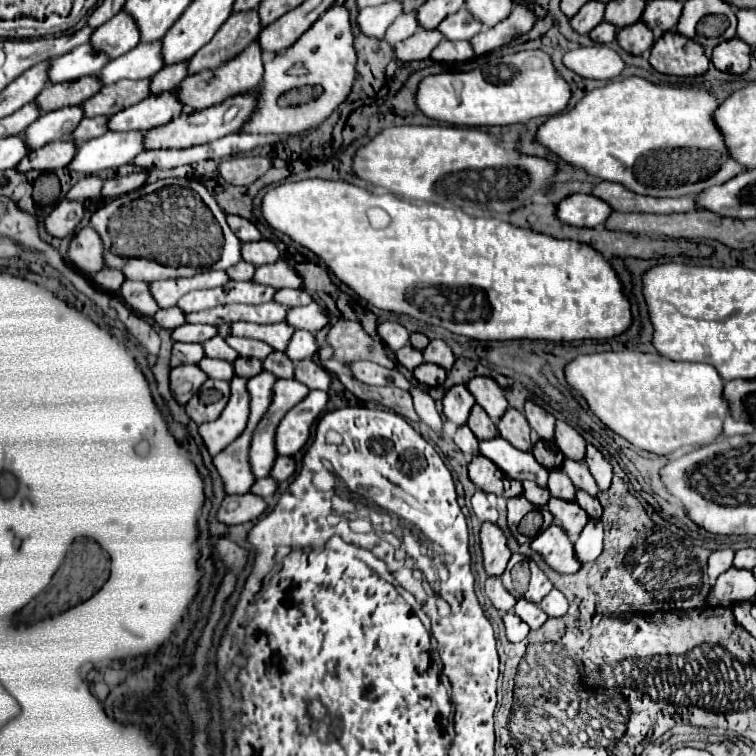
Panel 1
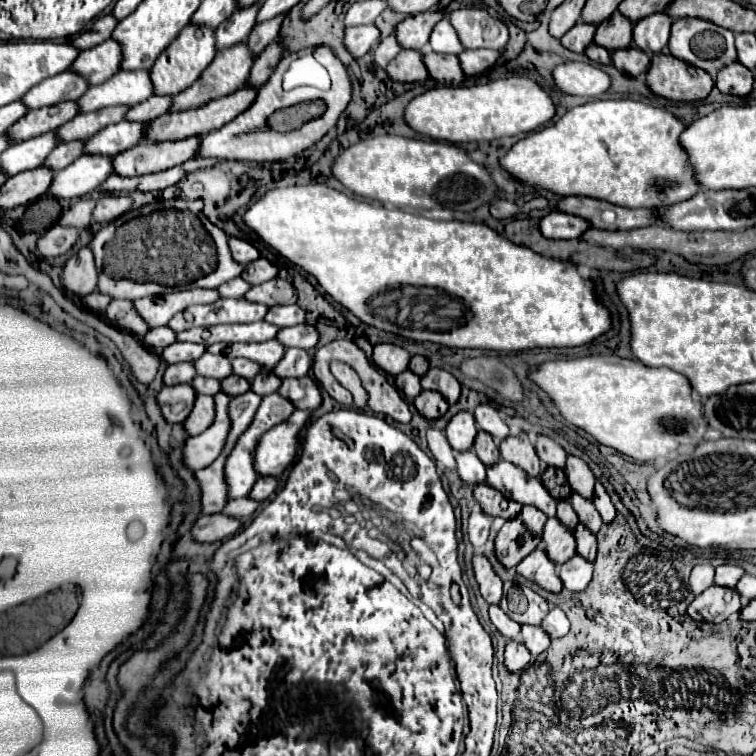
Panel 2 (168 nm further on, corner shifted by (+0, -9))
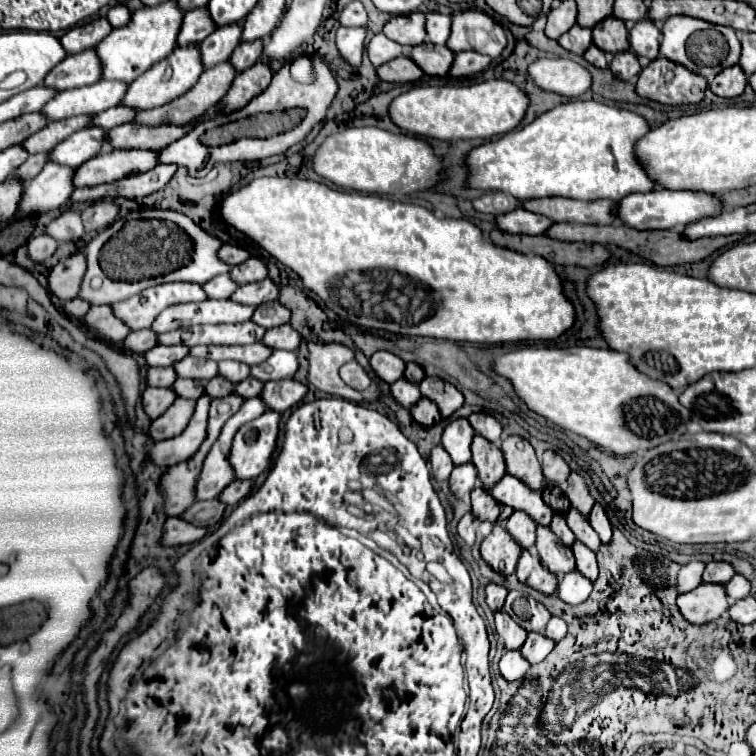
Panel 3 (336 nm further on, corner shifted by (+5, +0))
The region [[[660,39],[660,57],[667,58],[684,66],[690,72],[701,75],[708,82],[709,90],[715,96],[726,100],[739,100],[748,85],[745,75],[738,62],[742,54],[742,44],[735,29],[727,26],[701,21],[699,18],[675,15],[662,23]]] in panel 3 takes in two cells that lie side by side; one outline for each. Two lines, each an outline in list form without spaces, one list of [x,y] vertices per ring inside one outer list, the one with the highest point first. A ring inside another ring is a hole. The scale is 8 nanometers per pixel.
[[[675,15],[662,23],[661,31],[660,57],[667,58],[671,62],[684,66],[690,72],[701,75],[708,84],[713,82],[720,72],[738,65],[741,58],[742,44],[736,30],[730,27],[701,21],[699,18]]]
[[[738,65],[731,66],[720,72],[713,82],[708,85],[709,90],[715,96],[720,96],[726,100],[739,100],[743,95],[745,87],[748,85],[748,76]]]

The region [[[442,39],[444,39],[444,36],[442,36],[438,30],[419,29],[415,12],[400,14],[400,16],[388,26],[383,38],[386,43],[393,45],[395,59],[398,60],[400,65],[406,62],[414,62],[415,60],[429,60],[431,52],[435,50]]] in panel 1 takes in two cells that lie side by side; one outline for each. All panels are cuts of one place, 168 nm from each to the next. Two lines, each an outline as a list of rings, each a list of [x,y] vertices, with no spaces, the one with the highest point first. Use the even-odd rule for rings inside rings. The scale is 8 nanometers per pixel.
[[[415,12],[402,13],[388,26],[383,40],[393,45],[402,42],[406,38],[410,38],[418,30],[419,26]]]
[[[419,29],[410,38],[393,44],[395,59],[398,60],[400,65],[415,60],[427,61],[431,52],[435,50],[442,39],[444,39],[444,36],[438,30]]]

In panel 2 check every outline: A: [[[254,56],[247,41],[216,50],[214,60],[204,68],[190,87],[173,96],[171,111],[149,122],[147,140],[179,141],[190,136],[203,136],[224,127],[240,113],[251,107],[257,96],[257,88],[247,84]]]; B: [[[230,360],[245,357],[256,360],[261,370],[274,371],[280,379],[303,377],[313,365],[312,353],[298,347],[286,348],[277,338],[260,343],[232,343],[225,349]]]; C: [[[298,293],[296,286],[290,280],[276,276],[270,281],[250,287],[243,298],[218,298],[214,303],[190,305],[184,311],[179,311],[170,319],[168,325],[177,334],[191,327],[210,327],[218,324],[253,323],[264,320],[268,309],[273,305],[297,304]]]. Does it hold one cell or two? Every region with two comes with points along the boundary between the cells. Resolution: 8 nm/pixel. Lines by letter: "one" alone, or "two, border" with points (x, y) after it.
A: two, border (246, 84), (242, 84), (231, 93), (212, 98), (198, 106), (171, 111)
B: two, border (286, 348), (280, 359), (273, 370)
C: two, border (243, 298), (254, 302), (262, 302), (268, 308)

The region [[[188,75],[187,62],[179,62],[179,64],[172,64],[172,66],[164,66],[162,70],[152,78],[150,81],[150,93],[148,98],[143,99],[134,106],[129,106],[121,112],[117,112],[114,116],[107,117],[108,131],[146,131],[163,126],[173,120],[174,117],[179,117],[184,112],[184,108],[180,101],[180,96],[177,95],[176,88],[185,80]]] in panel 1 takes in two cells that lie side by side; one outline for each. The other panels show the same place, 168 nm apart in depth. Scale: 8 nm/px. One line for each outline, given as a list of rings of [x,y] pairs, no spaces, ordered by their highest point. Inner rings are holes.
[[[187,62],[164,66],[150,81],[151,95],[163,94],[163,91],[175,91],[176,88],[180,86],[180,83],[185,80],[187,75]]]
[[[163,91],[163,94],[150,95],[148,98],[143,99],[134,106],[129,106],[121,112],[117,112],[114,116],[107,117],[108,131],[121,132],[121,131],[146,131],[156,128],[157,126],[163,126],[173,120],[174,117],[179,117],[184,112],[184,108],[180,101],[180,96],[177,95],[177,91]]]

